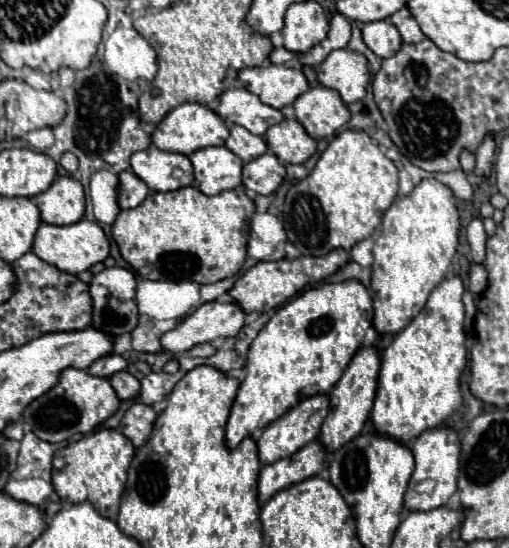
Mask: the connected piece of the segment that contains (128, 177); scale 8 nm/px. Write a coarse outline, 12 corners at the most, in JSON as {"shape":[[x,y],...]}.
{"shape":[[131,171],[119,173],[119,207],[137,207],[149,189]]}

